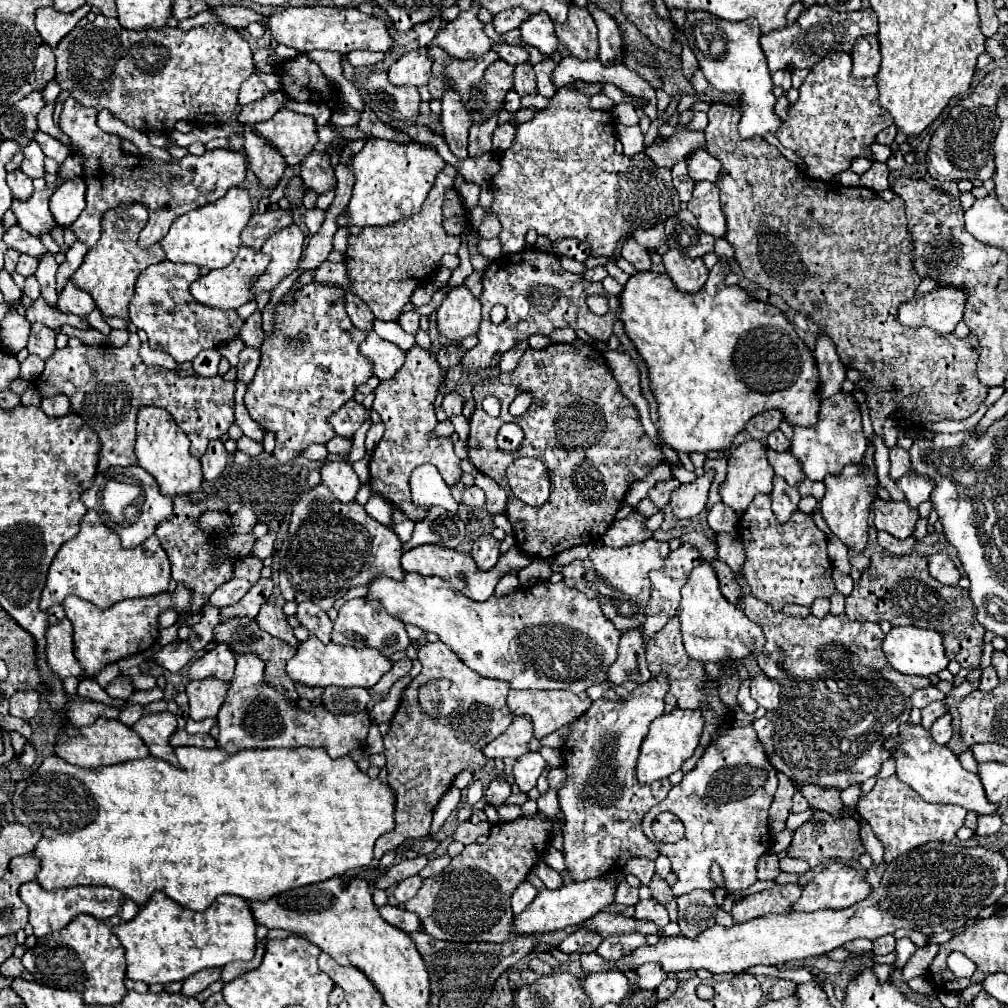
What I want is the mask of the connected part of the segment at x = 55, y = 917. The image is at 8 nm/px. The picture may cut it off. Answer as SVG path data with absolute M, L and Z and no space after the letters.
M28 882L20 886L20 898L30 908L30 924L34 928L36 938L42 938L50 932L60 932L68 922L76 918L76 914L92 914L94 918L102 918L102 920L110 916L132 920L140 912L140 906L128 900L128 896L116 892L114 888L104 888L104 886L76 886L76 888L62 888L62 890L48 892L40 888L38 882Z

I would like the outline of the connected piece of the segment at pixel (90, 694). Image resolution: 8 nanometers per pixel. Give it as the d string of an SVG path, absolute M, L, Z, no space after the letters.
M82 678L82 680L78 682L78 694L80 694L80 696L86 696L86 698L92 698L92 700L96 700L96 702L110 704L110 706L122 706L122 704L124 704L124 700L114 700L114 698L110 698L110 696L98 686L98 682L96 682L94 678Z

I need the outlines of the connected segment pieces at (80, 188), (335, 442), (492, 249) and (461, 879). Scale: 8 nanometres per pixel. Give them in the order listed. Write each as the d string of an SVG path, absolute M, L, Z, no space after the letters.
M66 180L50 198L50 212L60 226L72 224L84 210L84 180Z
M334 436L328 444L326 444L328 452L330 454L336 454L336 456L348 456L350 450L352 450L352 440L350 438L342 438L342 436Z
M478 236L476 238L476 248L478 248L478 254L482 254L482 256L486 256L490 260L494 260L494 258L500 256L500 240L498 238L486 240L486 238Z
M520 816L512 822L494 824L484 844L470 844L452 858L440 876L426 878L420 892L404 904L420 918L422 930L436 940L454 942L504 942L512 934L510 896L526 880L532 864L544 858L550 824L544 816Z

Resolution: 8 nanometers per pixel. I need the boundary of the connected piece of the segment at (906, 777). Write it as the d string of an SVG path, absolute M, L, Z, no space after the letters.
M904 722L900 724L900 732L896 736L890 736L884 742L884 748L890 752L890 756L896 762L896 776L904 784L912 786L926 802L936 804L958 804L966 810L974 810L978 814L994 814L996 806L988 802L982 782L978 774L972 774L962 768L956 754L948 746L938 746L930 732L922 728L920 724Z

